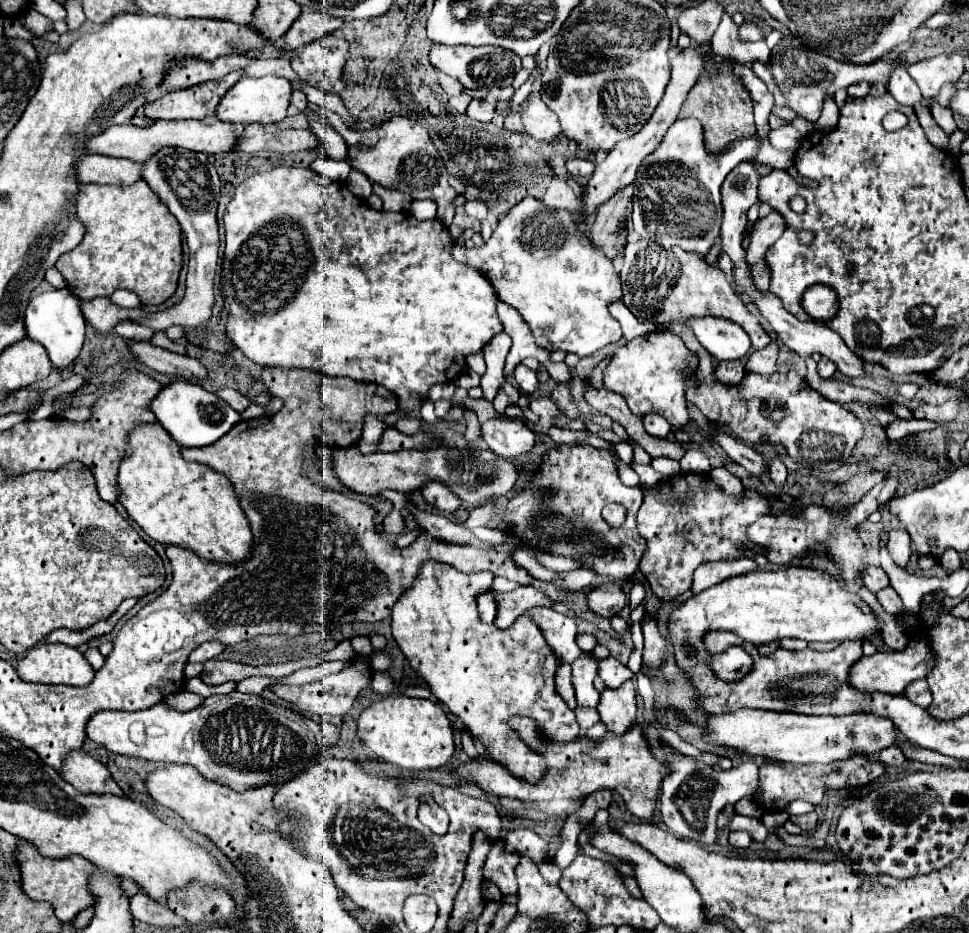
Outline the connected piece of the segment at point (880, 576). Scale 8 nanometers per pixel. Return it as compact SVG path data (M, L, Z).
M868 566L864 572L862 572L862 580L864 580L864 584L866 584L866 588L870 590L870 592L878 592L878 590L882 590L882 588L886 588L888 586L888 576L886 576L886 572L882 570L882 568L876 568L876 566Z

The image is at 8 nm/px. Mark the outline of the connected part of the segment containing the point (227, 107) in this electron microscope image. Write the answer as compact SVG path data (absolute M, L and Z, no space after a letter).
M264 76L264 78L240 78L220 100L216 108L216 118L222 122L232 122L232 124L276 124L286 118L286 108L290 102L292 86L286 78L278 76Z

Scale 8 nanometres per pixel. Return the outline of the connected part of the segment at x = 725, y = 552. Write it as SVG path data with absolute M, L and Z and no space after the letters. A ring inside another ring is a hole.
M678 474L664 482L658 482L656 486L646 488L644 502L638 510L638 532L648 542L648 550L640 562L640 570L644 578L648 580L654 596L660 602L672 602L684 592L692 588L692 574L694 570L704 562L716 562L716 560L738 560L742 558L740 548L748 548L754 554L764 554L764 548L756 548L748 540L748 524L756 520L756 516L770 516L770 500L760 494L754 488L746 488L744 496L740 500L728 498L708 474Z

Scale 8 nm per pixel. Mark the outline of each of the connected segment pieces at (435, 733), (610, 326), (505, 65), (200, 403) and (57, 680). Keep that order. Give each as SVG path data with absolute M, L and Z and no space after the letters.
M386 696L360 714L358 736L380 760L404 770L434 770L446 766L454 754L452 726L444 708L432 700Z
M526 196L504 218L500 218L498 226L484 246L454 246L452 256L486 274L496 296L502 302L514 306L524 316L536 338L536 344L548 352L564 350L586 358L622 338L620 324L608 312L608 304L622 298L620 276L614 272L612 260L608 260L598 248L594 248L590 238L570 220L568 210L552 210L542 200Z
M434 44L430 48L430 62L436 70L456 78L466 90L484 90L484 88L504 88L510 86L514 80L514 74L522 68L520 58L504 48L498 46L438 46Z
M174 382L164 386L164 390L160 390L160 396L156 396L150 404L150 410L156 414L156 420L164 426L164 430L182 446L182 448L202 448L202 446L210 446L214 444L218 438L222 438L236 422L240 422L240 414L236 410L232 410L224 400L216 398L212 392L204 390L202 386L190 384L190 382Z
M38 642L26 650L16 668L24 682L86 686L94 678L94 668L88 664L78 648L66 644Z

